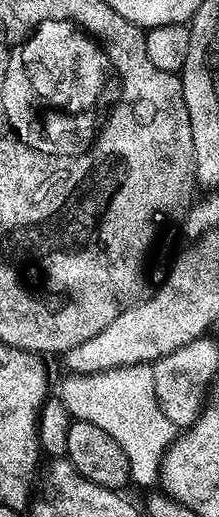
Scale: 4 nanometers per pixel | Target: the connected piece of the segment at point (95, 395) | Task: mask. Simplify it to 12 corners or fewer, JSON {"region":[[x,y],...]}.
{"region":[[147,362],[75,374],[61,399],[155,484],[177,429]]}

